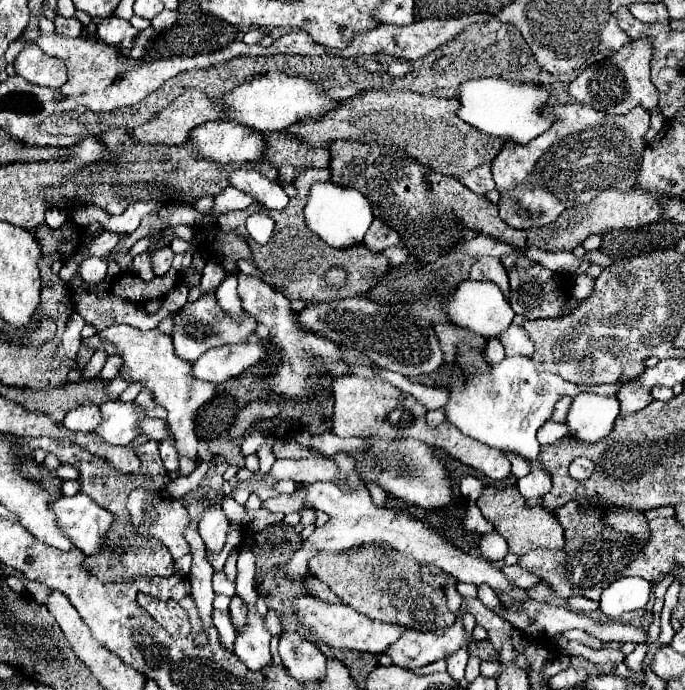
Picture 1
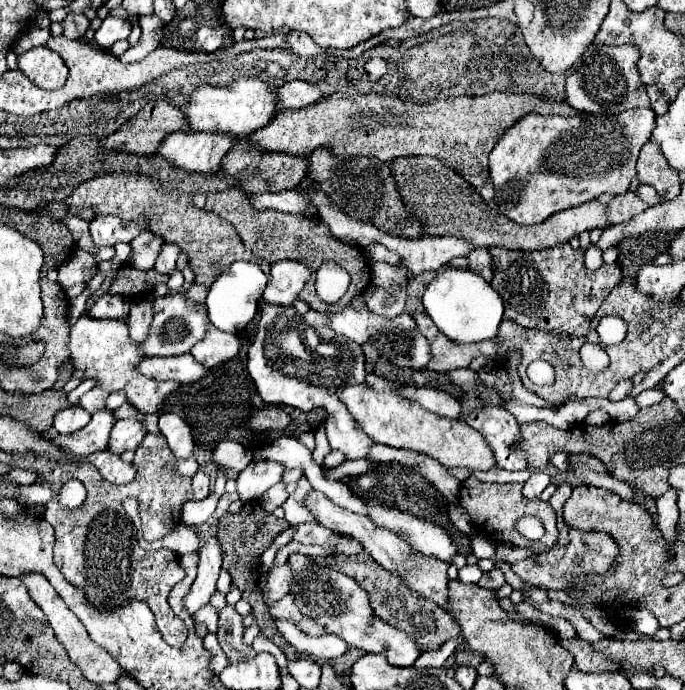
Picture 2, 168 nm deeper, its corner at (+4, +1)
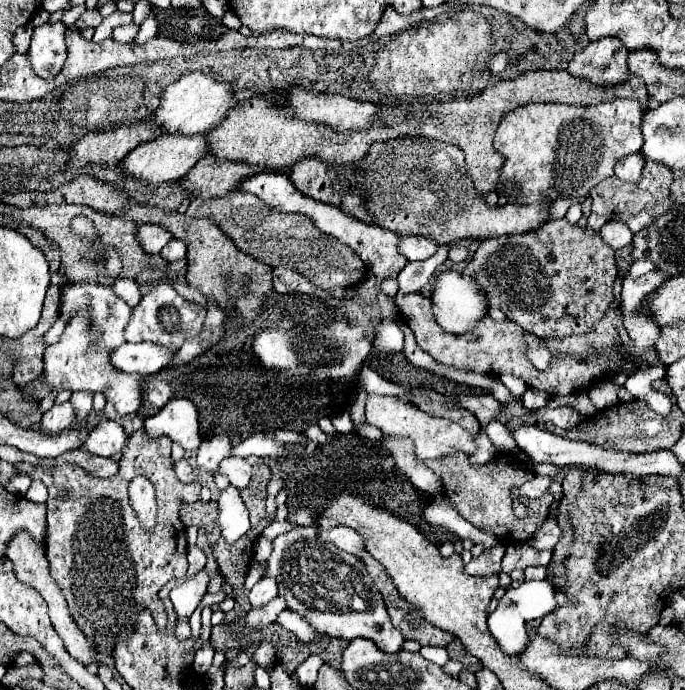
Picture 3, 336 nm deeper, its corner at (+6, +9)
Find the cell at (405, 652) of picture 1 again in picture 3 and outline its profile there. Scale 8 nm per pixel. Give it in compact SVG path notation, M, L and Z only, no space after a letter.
M294 525L288 533L278 535L274 539L274 551L262 569L264 577L278 581L278 595L284 595L288 609L298 613L318 633L348 641L364 637L386 653L400 651L404 637L390 623L384 599L368 575L366 565L358 557L326 541L318 541L316 529L316 525Z

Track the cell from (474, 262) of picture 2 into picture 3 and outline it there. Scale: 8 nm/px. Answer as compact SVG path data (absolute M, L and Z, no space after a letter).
M458 243L458 245L452 245L452 249L448 253L448 259L454 261L454 263L460 263L460 261L464 261L468 257L468 253L470 253L470 249L466 245Z

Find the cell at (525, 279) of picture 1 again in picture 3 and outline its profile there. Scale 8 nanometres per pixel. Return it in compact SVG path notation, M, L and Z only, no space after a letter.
M566 219L546 221L538 231L528 231L522 235L502 235L494 239L484 239L468 267L462 271L472 277L478 287L486 293L490 307L498 307L506 317L518 323L522 329L532 331L538 337L558 337L580 335L594 329L594 325L606 315L606 309L614 301L612 285L616 279L614 251L600 239L598 231L582 229L568 223Z

